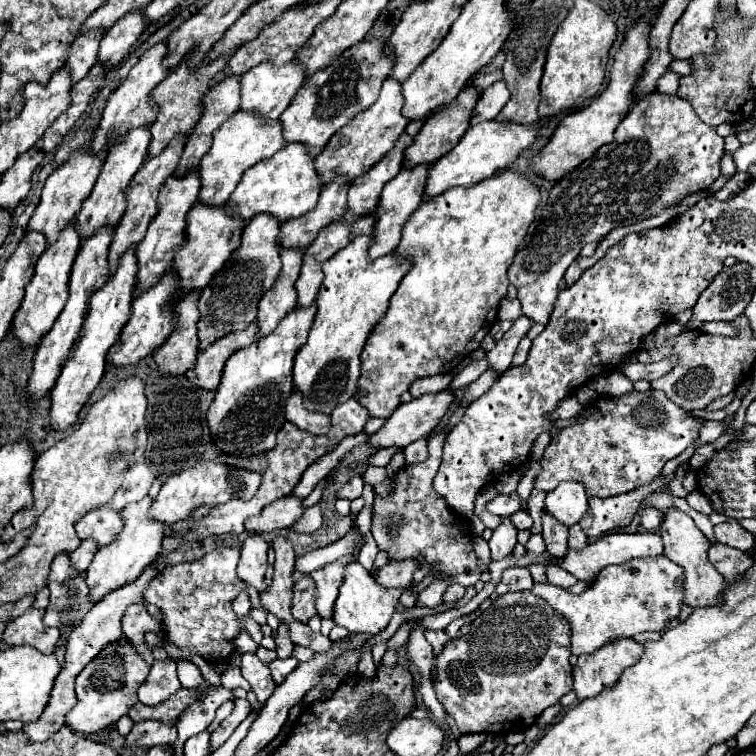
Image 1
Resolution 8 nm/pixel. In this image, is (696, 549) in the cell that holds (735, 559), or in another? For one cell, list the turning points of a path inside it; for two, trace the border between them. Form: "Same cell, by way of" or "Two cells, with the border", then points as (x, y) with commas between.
Two cells, with the border (711, 545), (708, 550), (708, 558), (716, 567), (716, 570), (726, 579), (727, 583)

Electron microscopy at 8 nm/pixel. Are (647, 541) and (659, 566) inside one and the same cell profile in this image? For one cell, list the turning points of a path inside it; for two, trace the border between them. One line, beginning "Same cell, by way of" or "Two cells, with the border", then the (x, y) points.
Two cells, with the border (588, 583), (593, 582), (594, 578), (600, 573), (600, 570), (609, 565), (623, 564), (632, 558), (659, 556), (663, 553)

